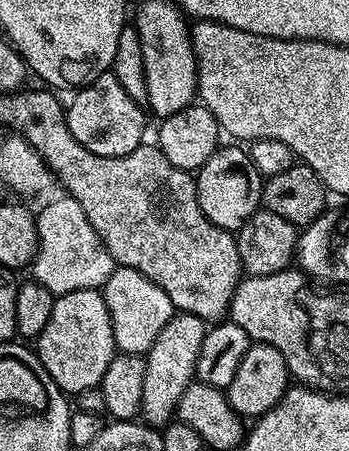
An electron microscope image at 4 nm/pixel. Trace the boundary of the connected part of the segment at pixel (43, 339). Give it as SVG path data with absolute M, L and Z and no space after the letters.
M96 288L72 290L72 294L57 297L48 326L38 335L36 351L44 370L48 370L50 382L59 392L77 394L99 387L116 355L112 318L101 291Z

